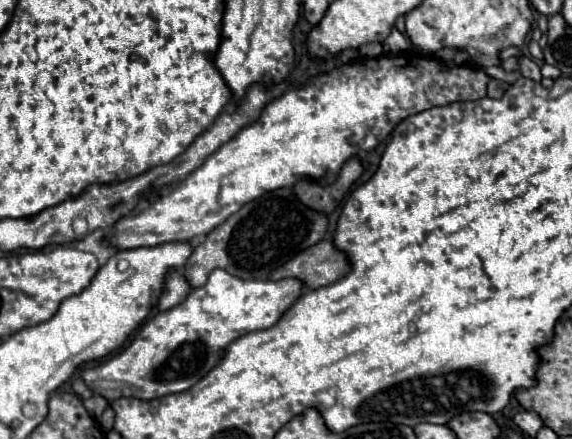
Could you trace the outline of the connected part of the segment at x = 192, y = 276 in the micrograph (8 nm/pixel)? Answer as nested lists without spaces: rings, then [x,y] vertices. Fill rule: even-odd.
[[[277,189],[263,197],[243,205],[235,215],[213,229],[203,243],[193,247],[193,253],[185,267],[185,279],[191,287],[201,287],[213,269],[225,269],[241,279],[267,279],[273,269],[287,263],[297,251],[305,251],[313,243],[319,243],[327,233],[329,219],[325,213],[315,213],[305,207],[293,193],[293,189]]]

